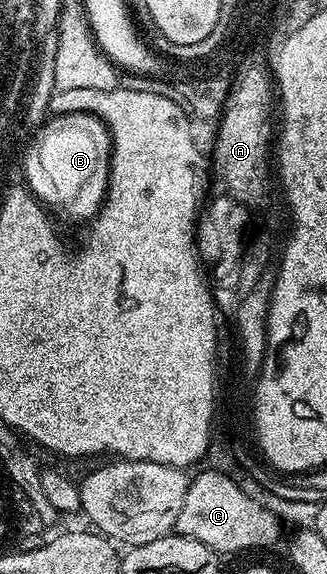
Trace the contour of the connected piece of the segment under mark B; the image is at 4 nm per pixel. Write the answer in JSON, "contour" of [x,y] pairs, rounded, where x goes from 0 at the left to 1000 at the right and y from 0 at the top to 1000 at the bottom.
{"contour":[[[199,195],[190,202],[153,202],[156,225],[141,235],[128,272],[119,267],[89,268],[92,298],[80,317],[104,329],[104,340],[144,364],[180,369],[214,383],[272,387],[297,376],[324,347],[324,328],[336,321],[336,228],[303,202],[275,195]]]}

